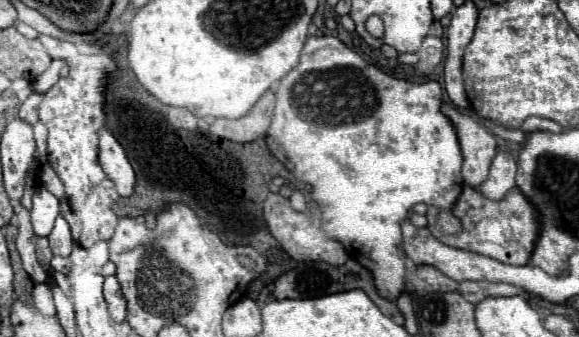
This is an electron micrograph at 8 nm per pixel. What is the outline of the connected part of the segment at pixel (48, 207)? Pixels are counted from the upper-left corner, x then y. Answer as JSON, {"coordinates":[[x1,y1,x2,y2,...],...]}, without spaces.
{"coordinates":[[39,189,33,195,33,209,31,209,31,225,37,237,47,237,53,229,55,217,59,215,59,201,47,189]]}

